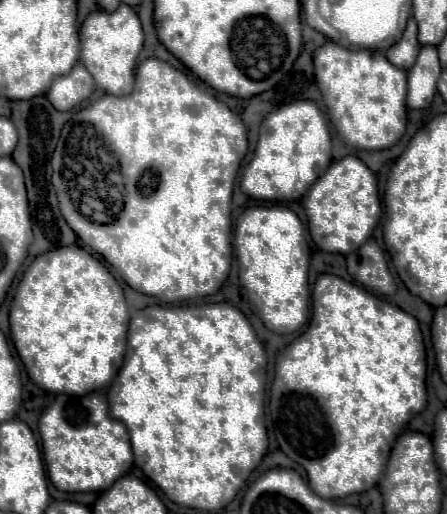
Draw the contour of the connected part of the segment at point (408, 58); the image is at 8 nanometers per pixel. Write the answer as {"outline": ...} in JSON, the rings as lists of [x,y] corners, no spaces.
{"outline":[[[410,18],[410,20],[408,20],[408,26],[406,26],[406,30],[404,30],[402,40],[400,40],[398,44],[394,44],[394,46],[386,52],[388,60],[390,60],[394,66],[398,66],[398,68],[402,68],[402,70],[412,68],[412,64],[414,64],[414,60],[416,60],[416,54],[420,52],[420,44],[418,44],[416,34],[418,34],[418,26],[416,26],[416,22]]]}

